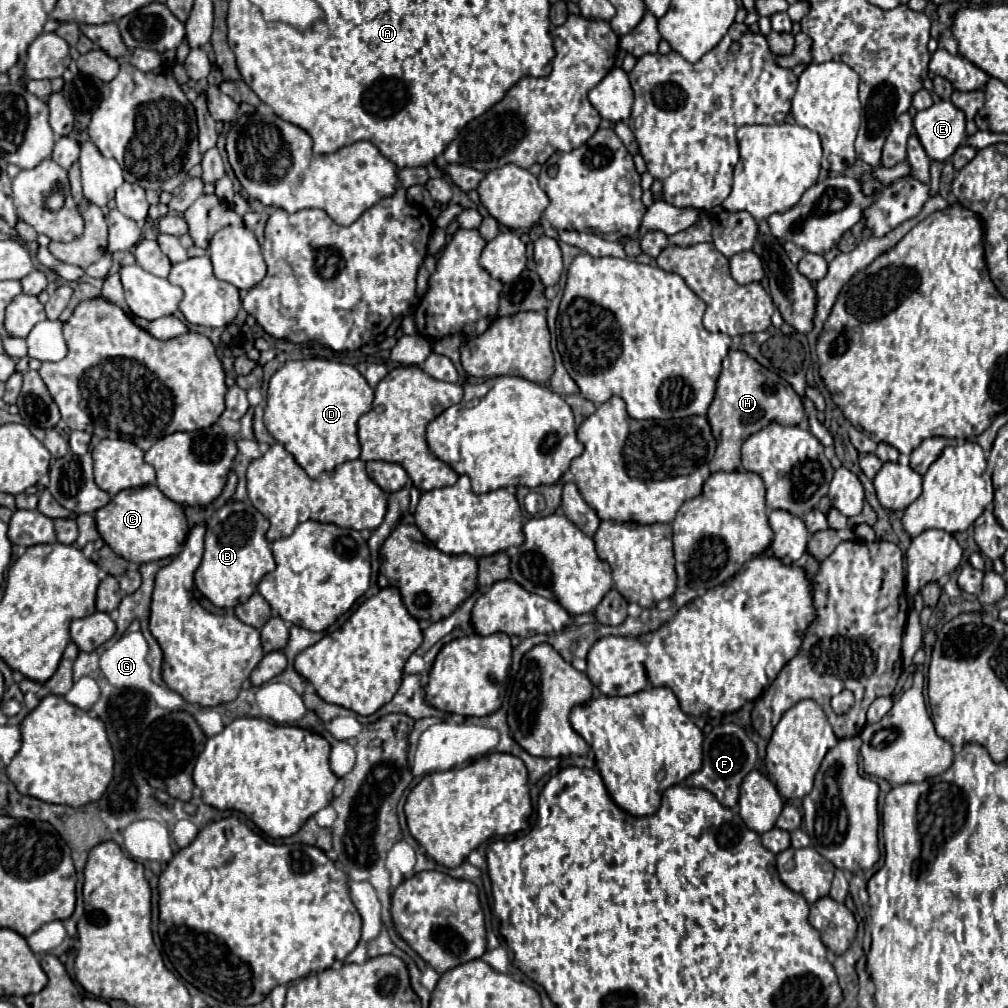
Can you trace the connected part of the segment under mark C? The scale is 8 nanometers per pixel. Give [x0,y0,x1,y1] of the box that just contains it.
[95,485,189,563]

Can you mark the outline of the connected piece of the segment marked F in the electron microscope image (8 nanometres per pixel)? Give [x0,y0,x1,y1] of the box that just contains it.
[685,723,757,809]

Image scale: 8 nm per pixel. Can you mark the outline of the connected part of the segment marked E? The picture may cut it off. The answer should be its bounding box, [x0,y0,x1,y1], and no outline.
[915,101,965,161]

